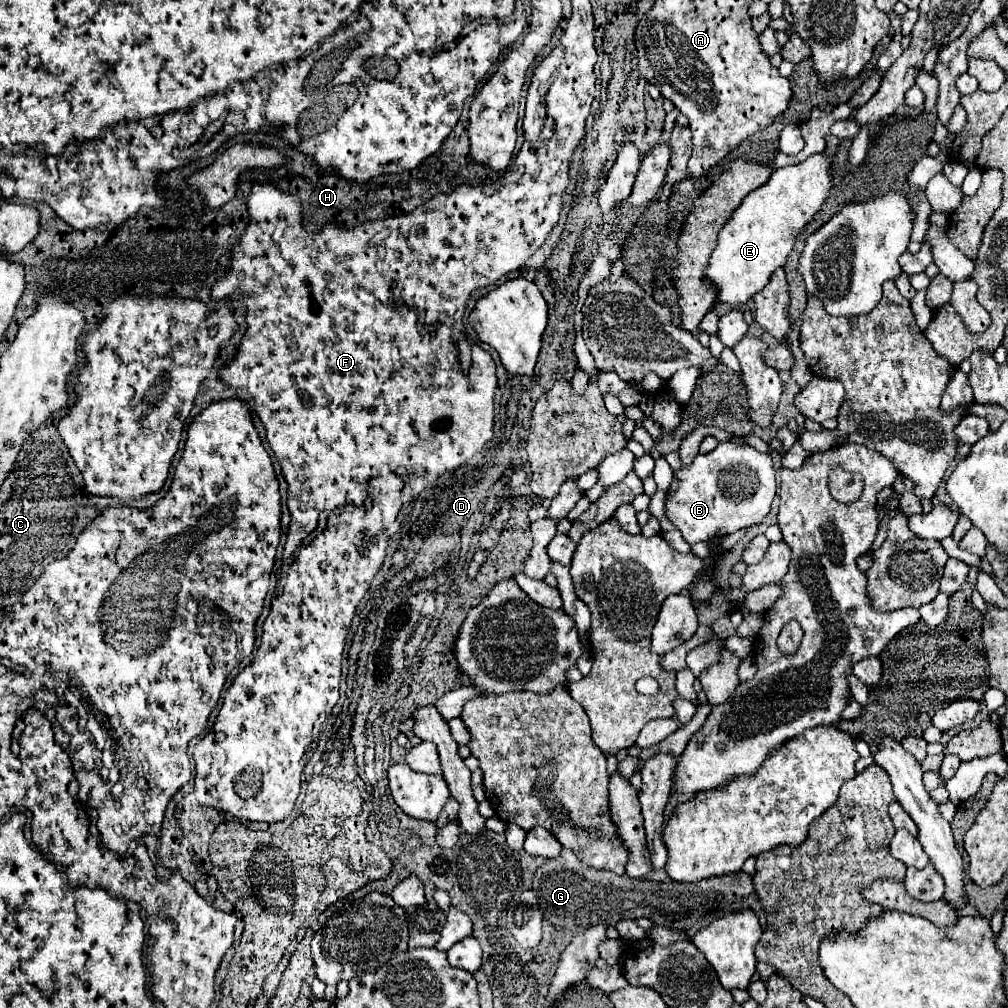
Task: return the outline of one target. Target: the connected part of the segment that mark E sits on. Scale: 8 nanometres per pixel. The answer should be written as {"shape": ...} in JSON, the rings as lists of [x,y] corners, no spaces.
{"shape":[[[826,138],[826,150],[808,160],[774,170],[770,180],[750,192],[734,216],[718,234],[718,246],[710,256],[706,278],[718,284],[718,300],[728,304],[742,304],[752,294],[760,292],[770,274],[786,264],[788,254],[796,244],[798,232],[814,218],[832,188],[832,160],[838,154],[840,140]]]}

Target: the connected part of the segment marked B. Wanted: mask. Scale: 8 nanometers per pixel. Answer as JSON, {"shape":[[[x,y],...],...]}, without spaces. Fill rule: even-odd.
{"shape":[[[720,442],[716,450],[708,454],[698,454],[690,468],[682,468],[678,472],[678,490],[668,494],[666,502],[666,518],[682,532],[688,544],[696,544],[700,540],[710,540],[716,536],[728,536],[744,526],[754,526],[764,520],[770,512],[770,504],[776,494],[776,470],[772,464],[772,456],[758,452],[750,446],[736,446],[732,442]]]}

